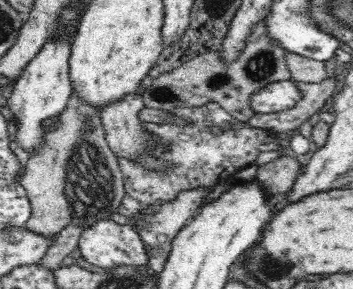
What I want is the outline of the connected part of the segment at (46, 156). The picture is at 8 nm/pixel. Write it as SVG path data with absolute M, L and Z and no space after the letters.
M72 89L65 109L59 113L57 129L43 133L41 145L29 149L26 172L20 184L26 189L31 202L32 214L25 225L35 233L41 235L58 235L65 229L65 225L80 225L87 228L93 222L101 219L109 220L109 215L117 213L125 191L123 190L124 177L117 163L117 156L110 148L103 129L100 112L80 97L78 91Z

